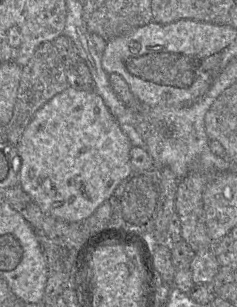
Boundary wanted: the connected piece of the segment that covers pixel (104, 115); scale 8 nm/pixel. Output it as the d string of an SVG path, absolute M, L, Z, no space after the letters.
M69 86L34 114L18 141L18 186L45 214L69 223L82 223L109 200L119 184L134 170L130 162L132 147L129 138L97 92Z

